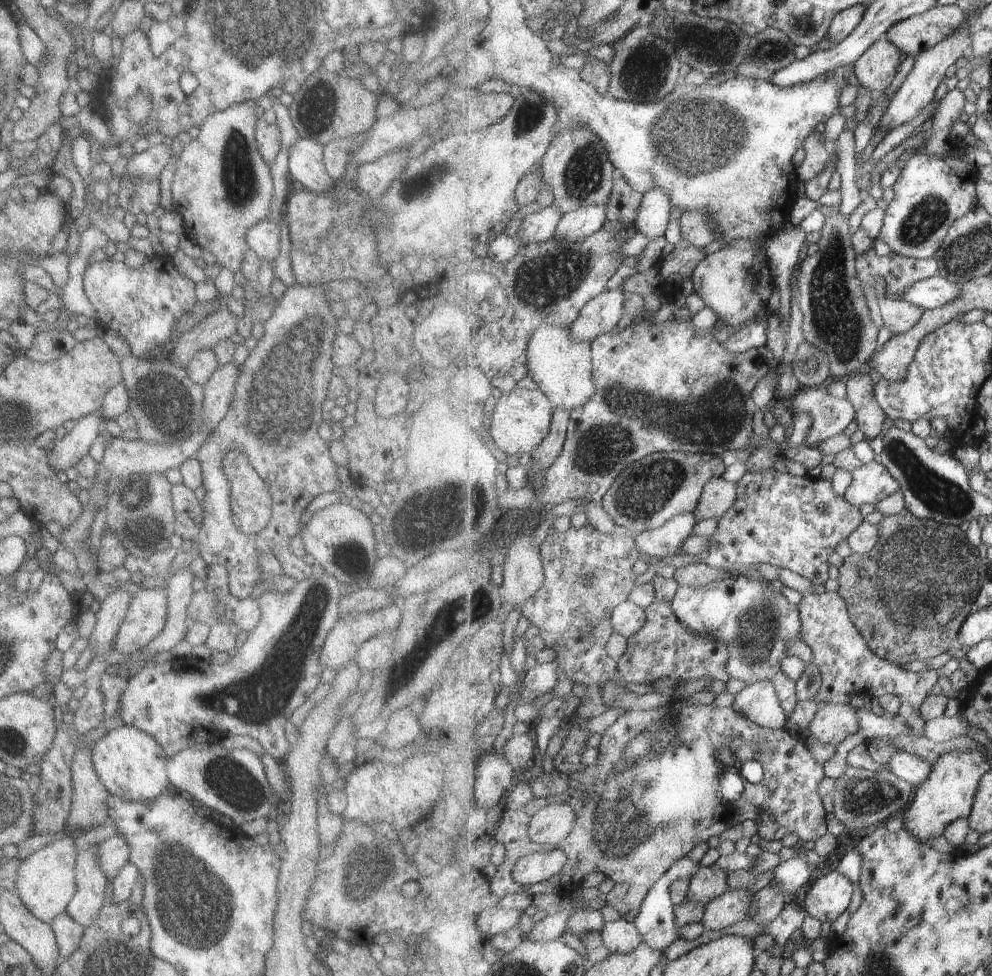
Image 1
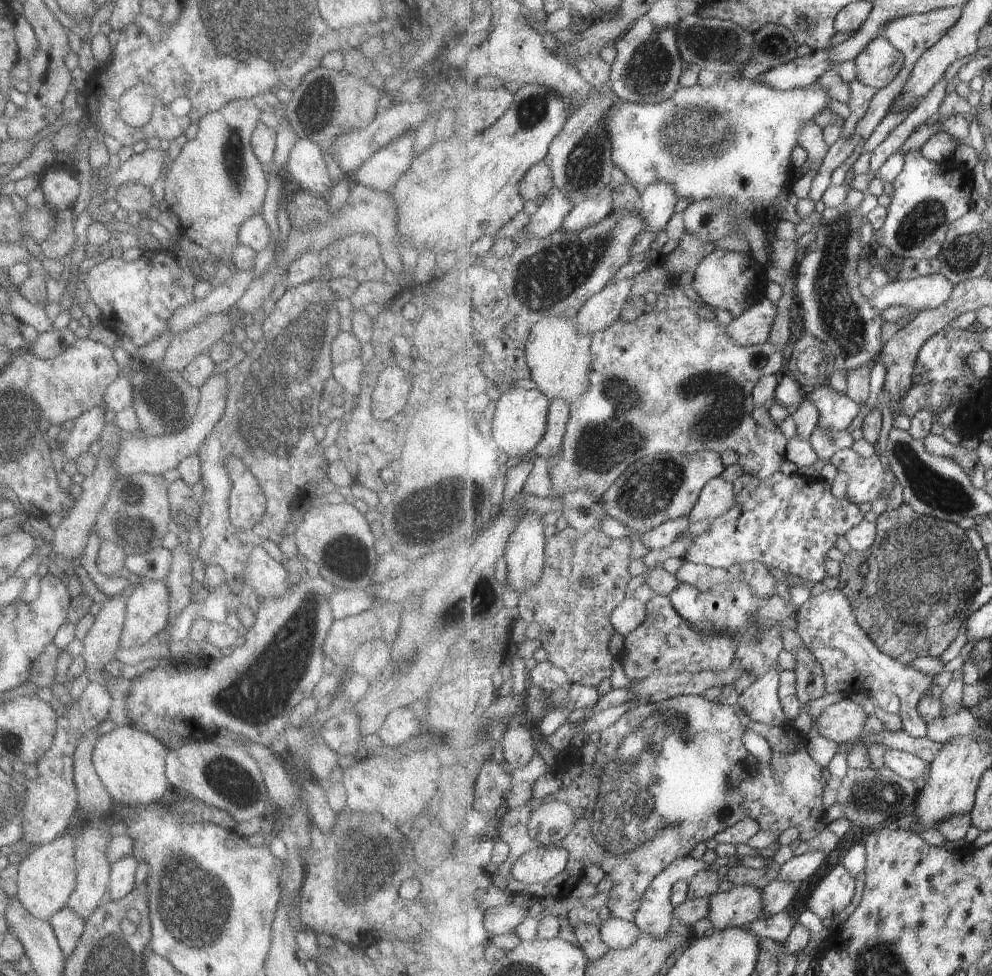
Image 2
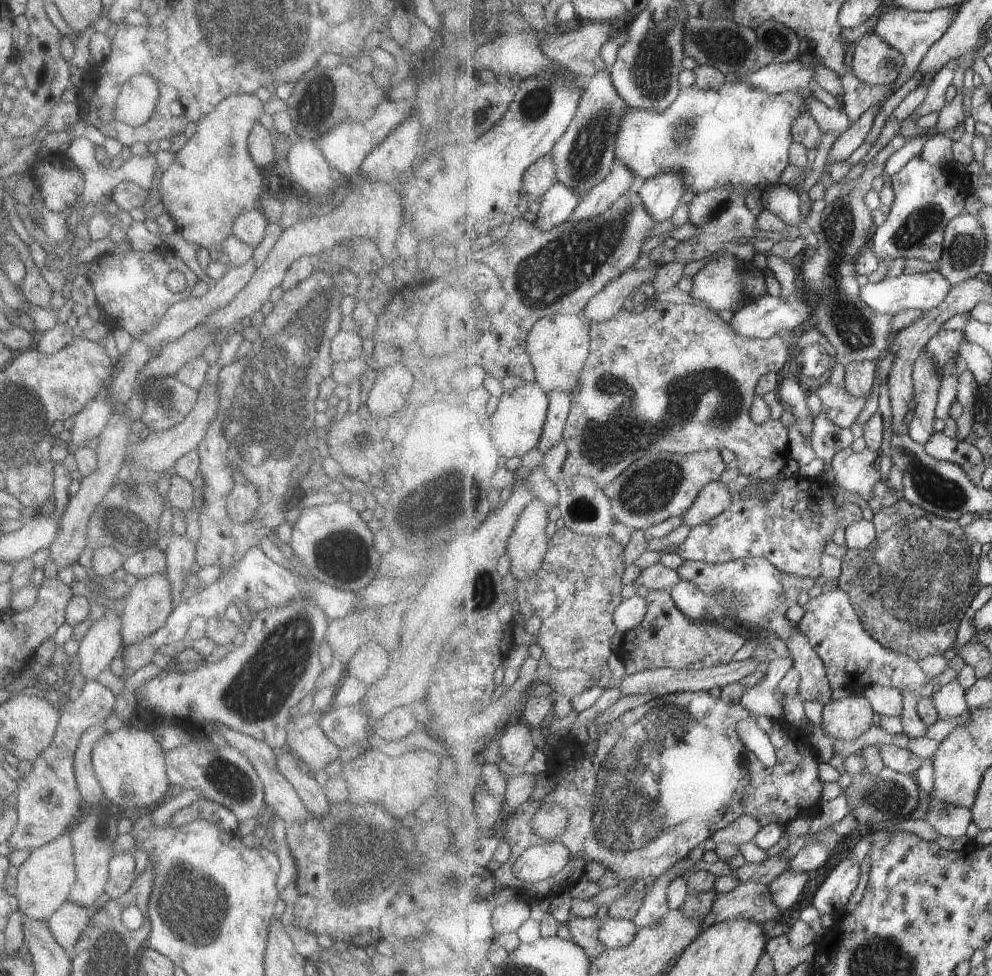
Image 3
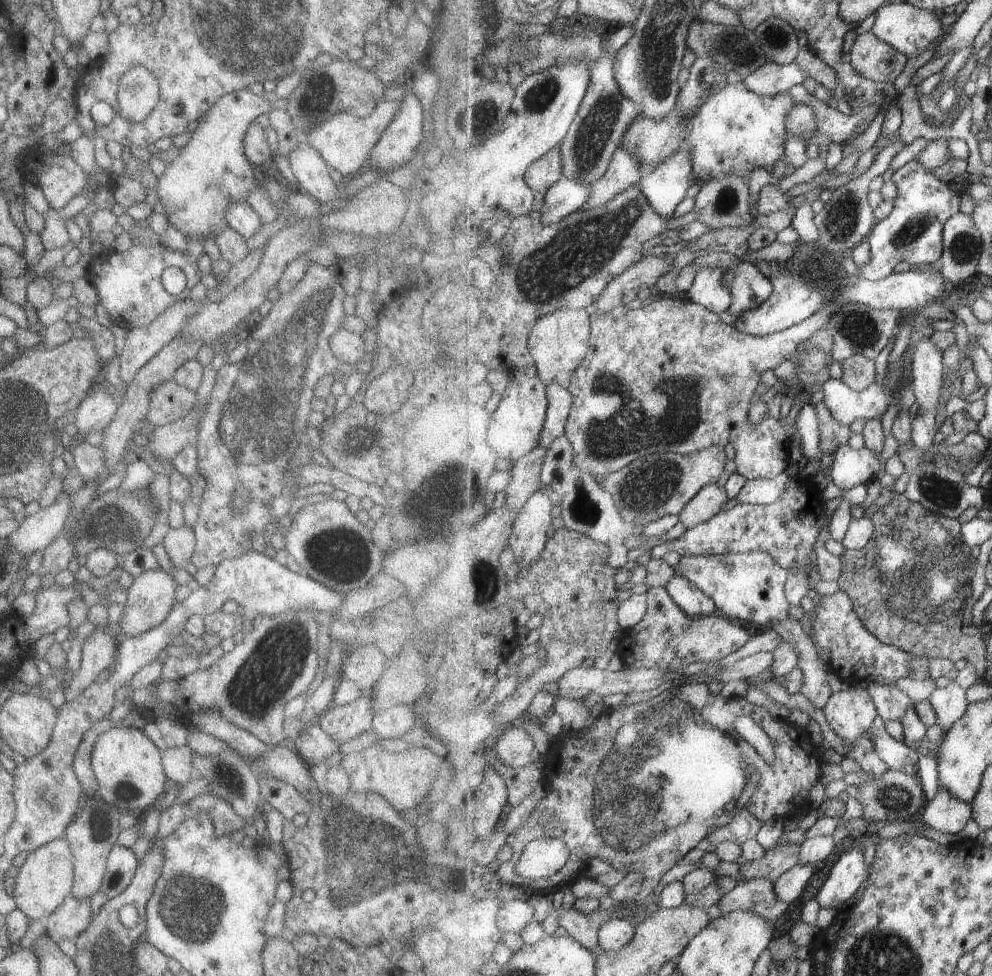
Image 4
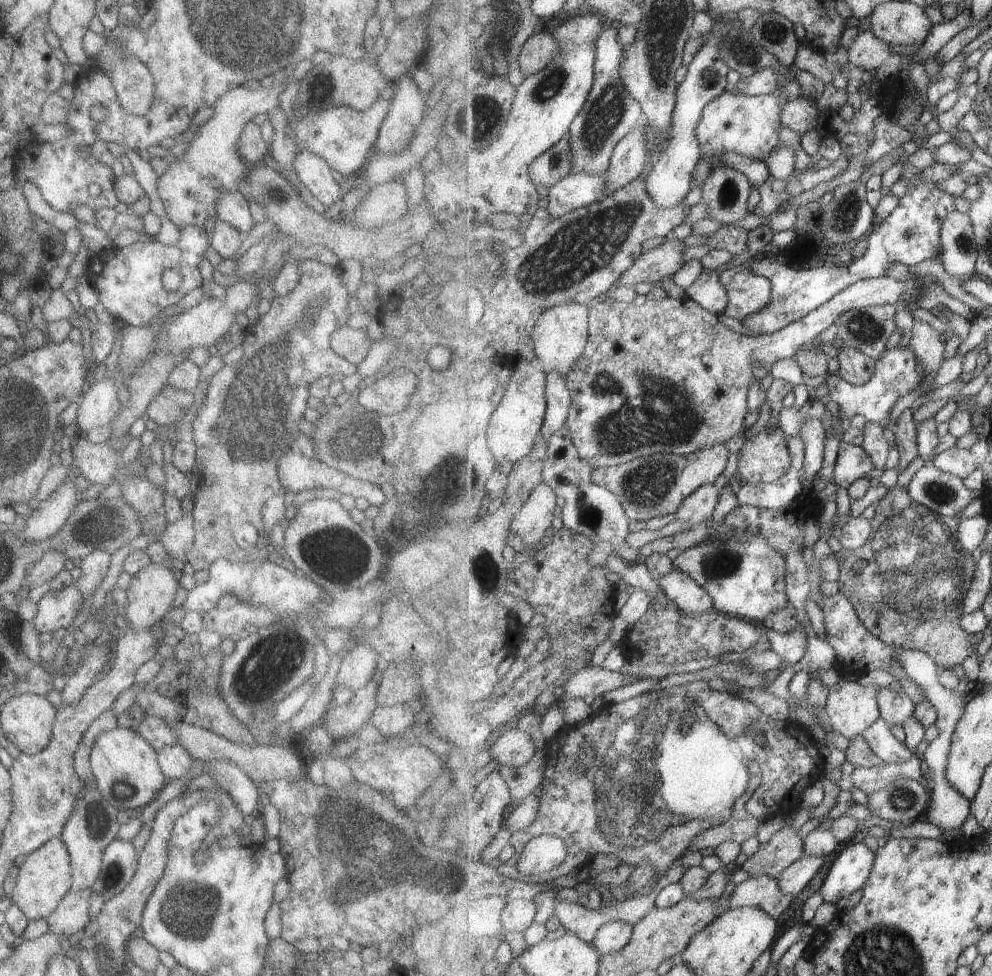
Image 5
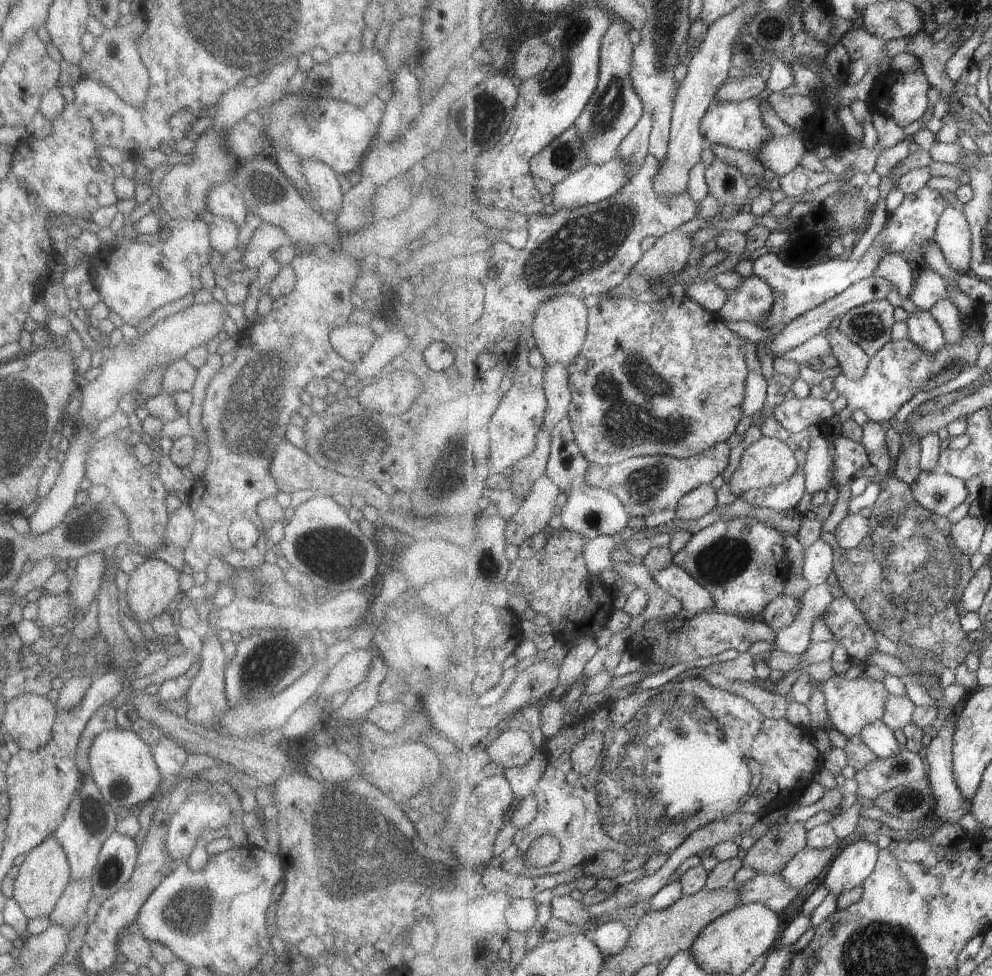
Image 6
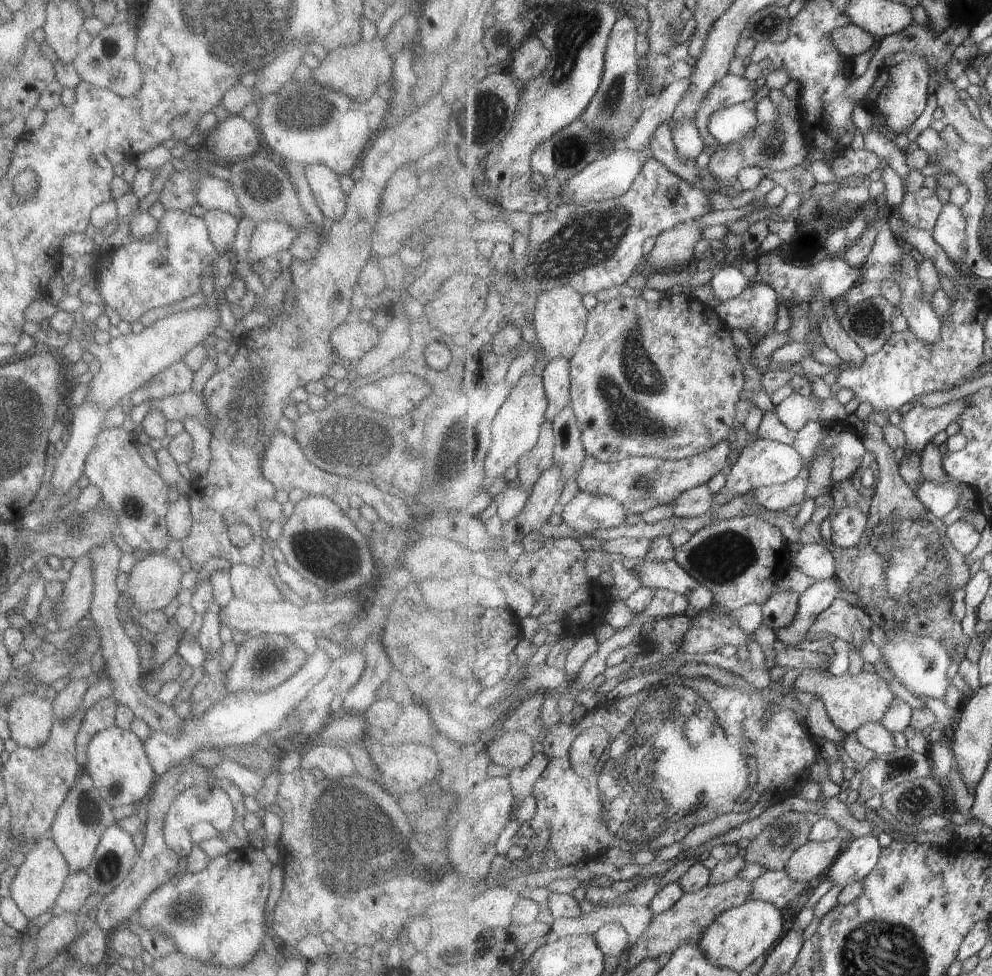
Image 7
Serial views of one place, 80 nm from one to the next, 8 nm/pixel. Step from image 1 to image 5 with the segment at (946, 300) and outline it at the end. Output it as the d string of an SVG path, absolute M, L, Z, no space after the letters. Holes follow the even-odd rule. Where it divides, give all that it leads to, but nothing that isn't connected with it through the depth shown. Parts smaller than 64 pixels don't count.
M911 275L907 280L896 279L889 276L879 277L878 279L860 280L849 286L849 288L842 290L837 296L834 296L829 300L829 302L816 308L813 312L810 312L804 319L791 323L780 331L766 335L749 335L735 332L735 330L723 326L717 314L707 310L704 306L697 304L693 299L676 299L666 296L660 300L650 300L640 306L635 306L632 302L627 303L609 295L603 303L594 303L589 307L590 335L586 344L586 349L575 363L575 366L567 374L566 385L568 386L568 389L572 391L572 405L570 406L566 427L572 434L574 445L577 447L582 459L585 462L588 462L594 469L623 465L633 459L649 458L652 454L657 453L673 453L676 455L689 456L697 451L715 445L727 444L731 438L741 435L747 429L745 426L745 419L750 411L749 406L747 406L747 396L749 396L752 384L756 381L755 376L753 376L753 364L755 364L755 362L759 362L763 367L771 368L778 360L793 359L801 347L804 347L807 343L811 343L824 330L827 330L831 324L835 324L835 321L844 312L851 309L876 307L877 305L895 305L902 301L907 302L907 304L914 303L916 297L919 297L919 294L921 294L923 281L924 279L915 275ZM775 420L745 440L734 473L739 475L741 485L775 482L791 468L793 459L787 437Z

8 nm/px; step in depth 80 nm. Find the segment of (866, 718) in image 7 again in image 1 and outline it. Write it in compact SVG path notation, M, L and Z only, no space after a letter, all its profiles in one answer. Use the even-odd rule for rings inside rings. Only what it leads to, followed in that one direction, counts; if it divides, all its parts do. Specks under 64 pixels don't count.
M827 704L809 724L807 732L824 747L841 744L859 730L858 709L851 705Z

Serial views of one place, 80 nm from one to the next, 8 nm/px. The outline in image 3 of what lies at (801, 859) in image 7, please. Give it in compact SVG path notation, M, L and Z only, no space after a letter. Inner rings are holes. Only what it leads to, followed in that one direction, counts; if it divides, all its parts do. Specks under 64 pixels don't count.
M787 870L768 887L771 889L776 906L787 910L787 908L791 908L799 900L799 896L803 894L807 882L809 882L807 874Z

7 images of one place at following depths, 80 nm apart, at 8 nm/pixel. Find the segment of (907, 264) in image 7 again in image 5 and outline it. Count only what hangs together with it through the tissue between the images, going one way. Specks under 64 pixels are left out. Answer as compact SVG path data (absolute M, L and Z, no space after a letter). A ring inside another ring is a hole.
M916 320L914 337L908 346L917 355L919 368L925 376L921 386L928 384L945 362L946 344L941 340L942 334L930 324Z

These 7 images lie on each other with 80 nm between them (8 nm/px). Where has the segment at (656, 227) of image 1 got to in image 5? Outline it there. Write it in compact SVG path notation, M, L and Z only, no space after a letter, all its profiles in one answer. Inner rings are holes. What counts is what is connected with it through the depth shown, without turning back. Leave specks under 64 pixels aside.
M715 23L711 34L703 41L702 47L688 65L685 80L678 86L676 92L676 107L674 110L668 149L655 158L651 172L646 176L647 190L656 206L666 209L675 208L684 202L692 191L693 172L701 160L702 148L698 141L696 130L705 107L720 94L730 89L727 84L729 67L724 63L720 44L724 34L731 28L727 23Z

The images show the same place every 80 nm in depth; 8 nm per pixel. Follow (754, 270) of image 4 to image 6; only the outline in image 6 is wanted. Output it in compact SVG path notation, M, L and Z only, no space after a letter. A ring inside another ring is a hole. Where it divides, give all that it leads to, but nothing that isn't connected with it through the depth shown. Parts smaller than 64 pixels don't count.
M751 275L743 279L737 290L731 291L728 302L719 314L727 322L745 321L761 327L776 305L776 292L765 279Z

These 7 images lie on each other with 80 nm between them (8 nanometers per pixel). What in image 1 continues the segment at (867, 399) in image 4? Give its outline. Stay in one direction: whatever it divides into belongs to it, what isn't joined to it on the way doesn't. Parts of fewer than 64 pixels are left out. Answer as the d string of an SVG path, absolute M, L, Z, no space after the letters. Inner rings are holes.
M826 386L815 388L803 388L794 396L790 397L787 402L790 406L793 406L797 413L809 413L812 414L813 424L811 430L807 435L806 445L817 449L819 444L828 438L833 438L838 434L846 432L848 426L852 421L856 420L857 411L852 405L852 402L848 399L836 399L831 396L826 390Z

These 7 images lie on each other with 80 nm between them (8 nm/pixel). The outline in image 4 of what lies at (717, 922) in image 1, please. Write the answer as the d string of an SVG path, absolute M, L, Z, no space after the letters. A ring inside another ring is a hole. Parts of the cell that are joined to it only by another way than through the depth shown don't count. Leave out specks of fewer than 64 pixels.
M767 879L740 880L734 889L721 897L718 906L721 915L736 910L753 911L770 922L779 920L789 910L789 904L779 900L774 883Z

